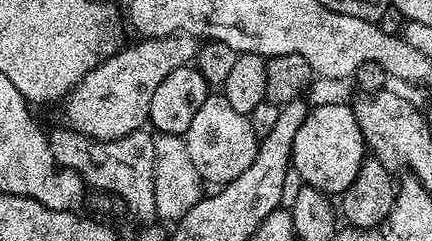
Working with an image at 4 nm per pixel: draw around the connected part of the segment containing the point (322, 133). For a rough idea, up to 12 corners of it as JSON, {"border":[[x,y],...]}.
{"border":[[314,105],[291,166],[340,196],[366,156],[352,105]]}

